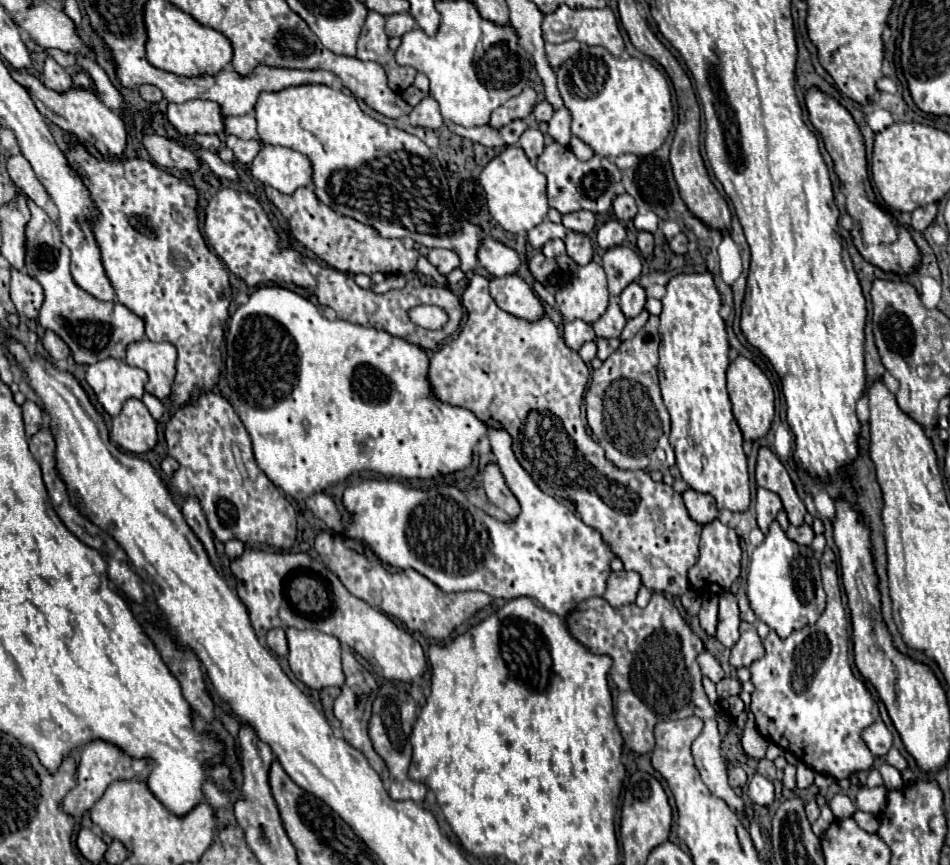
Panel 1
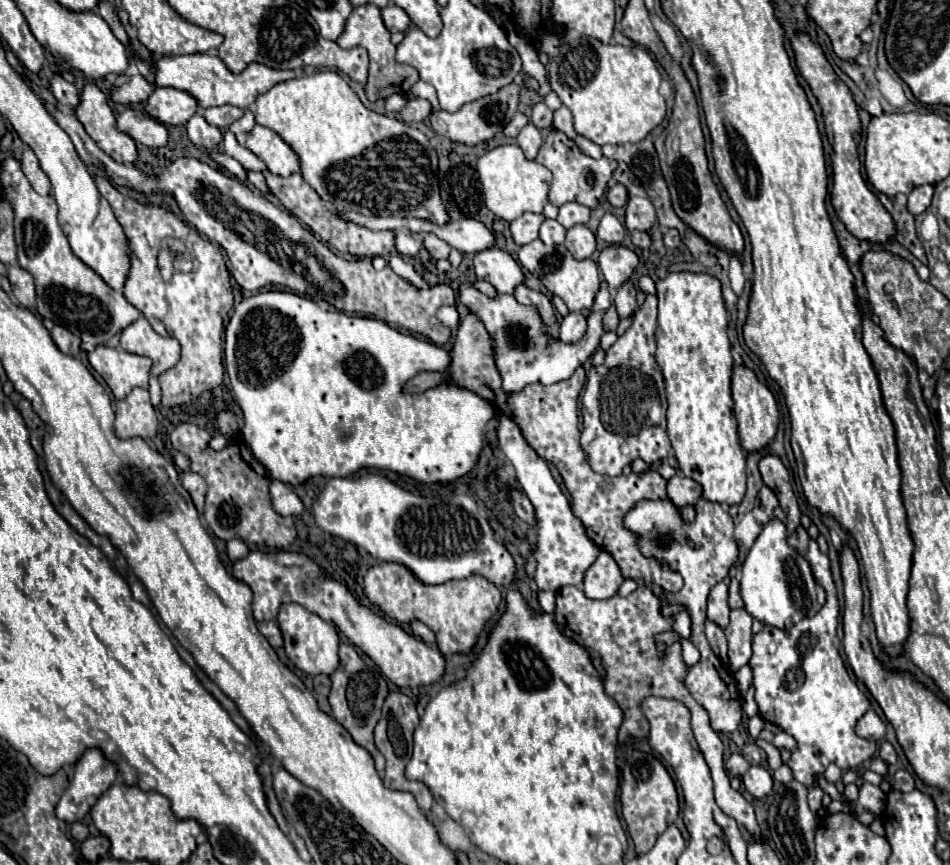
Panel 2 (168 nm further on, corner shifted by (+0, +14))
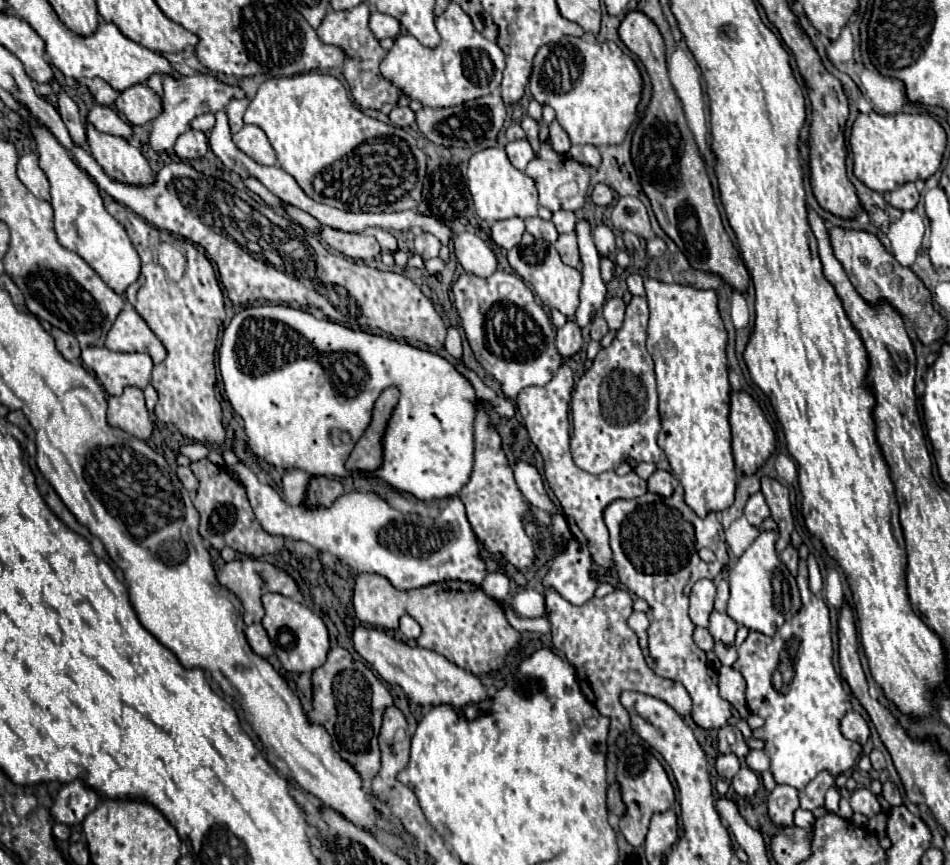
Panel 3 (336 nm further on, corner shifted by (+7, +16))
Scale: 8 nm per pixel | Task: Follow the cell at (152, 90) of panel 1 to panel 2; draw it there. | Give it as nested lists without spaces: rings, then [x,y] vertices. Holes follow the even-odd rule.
[[[140,74],[136,76],[118,76],[110,88],[110,98],[116,104],[136,104],[136,102],[144,102],[144,98],[148,98],[148,94],[152,94],[154,86],[148,84]]]

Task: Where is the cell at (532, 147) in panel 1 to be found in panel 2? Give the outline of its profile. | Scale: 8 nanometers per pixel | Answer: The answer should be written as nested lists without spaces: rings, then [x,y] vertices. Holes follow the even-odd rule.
[[[528,124],[528,126],[518,134],[516,142],[518,142],[518,146],[522,148],[524,156],[526,156],[528,160],[534,160],[536,154],[538,154],[538,150],[540,150],[540,146],[542,146],[542,136],[540,136],[540,132],[538,132],[538,128],[536,128],[534,124]]]

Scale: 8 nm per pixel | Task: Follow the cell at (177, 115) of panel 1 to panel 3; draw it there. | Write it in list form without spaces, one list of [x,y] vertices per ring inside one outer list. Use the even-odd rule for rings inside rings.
[[[137,84],[137,88],[127,88],[121,92],[115,106],[129,124],[145,126],[161,114],[161,96],[145,84]]]

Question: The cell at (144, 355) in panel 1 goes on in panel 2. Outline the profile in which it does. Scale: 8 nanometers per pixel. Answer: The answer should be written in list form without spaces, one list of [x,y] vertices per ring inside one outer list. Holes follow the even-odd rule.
[[[140,316],[122,332],[120,346],[130,354],[150,358],[154,362],[152,376],[160,376],[180,360],[180,344],[174,338],[156,334],[144,316]]]

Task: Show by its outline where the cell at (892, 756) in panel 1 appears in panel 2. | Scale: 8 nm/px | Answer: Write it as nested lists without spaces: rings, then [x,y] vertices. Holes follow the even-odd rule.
[[[882,742],[882,744],[880,744],[880,754],[878,754],[878,758],[884,760],[888,766],[896,764],[896,752],[894,752],[894,748],[892,748],[890,742]]]

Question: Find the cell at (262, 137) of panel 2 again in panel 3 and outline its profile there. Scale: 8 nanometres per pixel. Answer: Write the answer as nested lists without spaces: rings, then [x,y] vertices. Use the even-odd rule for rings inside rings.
[[[247,124],[237,134],[233,134],[233,142],[257,164],[277,166],[277,156],[273,152],[273,146],[269,144],[269,138],[261,128]]]

